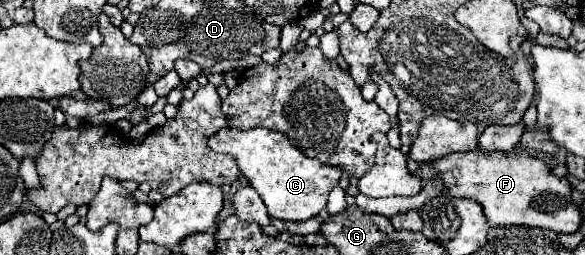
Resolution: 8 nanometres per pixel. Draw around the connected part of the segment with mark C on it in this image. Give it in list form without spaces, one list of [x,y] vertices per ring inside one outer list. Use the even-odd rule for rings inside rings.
[[[225,126],[209,138],[209,148],[235,158],[243,176],[259,192],[263,204],[269,210],[269,216],[279,220],[301,222],[317,216],[327,204],[329,190],[337,186],[341,176],[341,168],[307,158],[303,152],[291,146],[291,142],[281,132],[267,128],[239,130]]]

